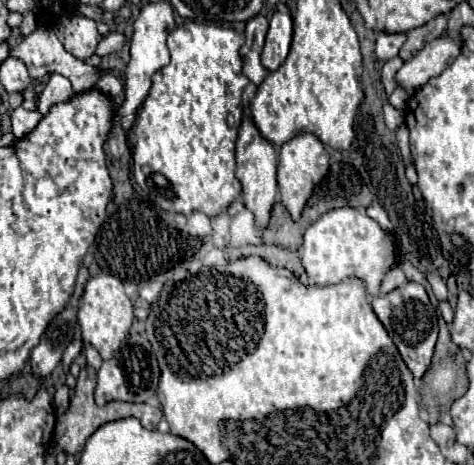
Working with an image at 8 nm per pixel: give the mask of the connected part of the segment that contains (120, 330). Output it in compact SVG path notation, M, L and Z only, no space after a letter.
M98 274L86 282L86 290L78 300L78 324L82 328L82 338L86 344L94 346L102 358L114 356L120 344L126 340L128 330L134 320L132 302L124 292L122 282L110 274Z

